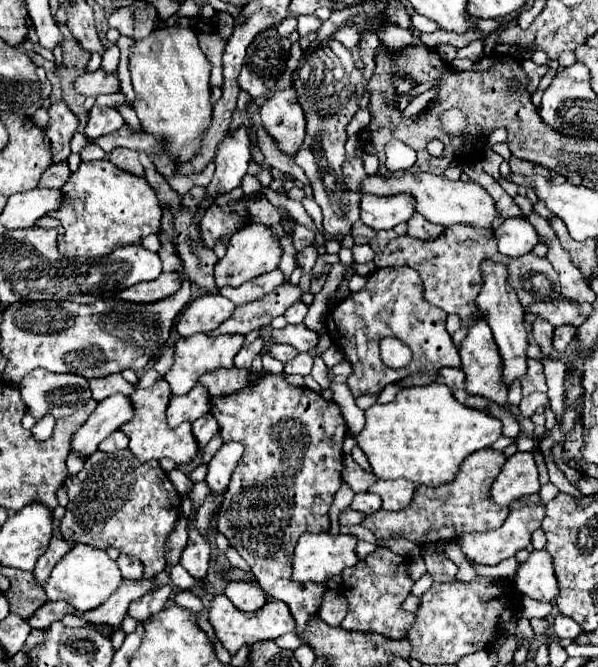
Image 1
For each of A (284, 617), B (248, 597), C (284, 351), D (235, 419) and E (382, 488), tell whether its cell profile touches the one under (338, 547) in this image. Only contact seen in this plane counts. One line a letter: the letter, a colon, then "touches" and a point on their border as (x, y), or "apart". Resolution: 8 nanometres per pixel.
A: apart
B: apart
C: apart
D: touches (292, 558)
E: apart

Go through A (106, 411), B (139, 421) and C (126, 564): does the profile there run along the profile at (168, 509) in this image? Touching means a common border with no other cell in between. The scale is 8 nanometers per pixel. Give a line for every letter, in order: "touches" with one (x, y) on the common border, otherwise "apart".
A: touches (91, 454)
B: touches (138, 458)
C: touches (137, 560)

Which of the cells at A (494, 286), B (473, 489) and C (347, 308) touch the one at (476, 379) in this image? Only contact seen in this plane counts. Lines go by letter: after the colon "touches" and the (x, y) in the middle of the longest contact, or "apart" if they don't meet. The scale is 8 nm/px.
A: touches (498, 351)
B: apart
C: touches (459, 357)

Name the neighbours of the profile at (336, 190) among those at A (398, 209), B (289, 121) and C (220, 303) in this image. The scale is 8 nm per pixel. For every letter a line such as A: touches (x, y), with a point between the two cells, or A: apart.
A: touches (360, 206)
B: touches (305, 124)
C: apart

